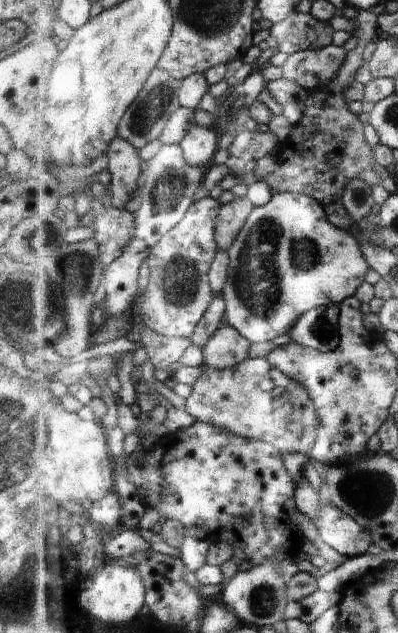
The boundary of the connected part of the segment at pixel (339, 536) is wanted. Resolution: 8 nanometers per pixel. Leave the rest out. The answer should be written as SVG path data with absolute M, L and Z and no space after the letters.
M323 507L319 525L323 523L329 527L329 531L325 531L325 541L329 541L329 545L345 557L365 555L373 545L371 533L341 509Z

